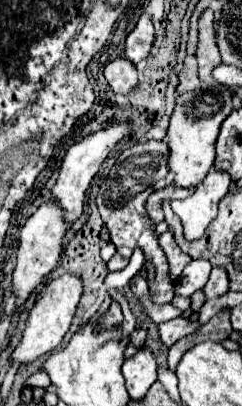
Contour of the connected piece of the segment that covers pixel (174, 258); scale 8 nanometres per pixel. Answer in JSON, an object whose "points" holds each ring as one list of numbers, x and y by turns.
{"points":[[163,233,163,235,159,237,159,245,161,245,163,253,167,255,171,281,175,281,175,279,183,273,185,265,191,261,191,257,189,257,187,253,183,253,179,247,175,247,175,243,173,243,173,237,171,237,171,235,169,235,169,237,165,237,165,233]]}

